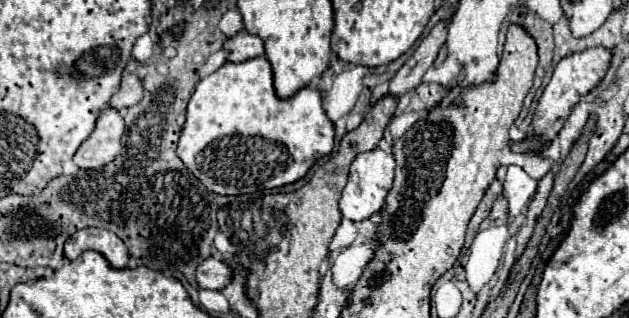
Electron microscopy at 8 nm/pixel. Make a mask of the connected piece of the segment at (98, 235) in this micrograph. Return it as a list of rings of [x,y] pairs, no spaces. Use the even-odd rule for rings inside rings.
[[[81,229],[71,239],[67,239],[65,257],[73,261],[87,249],[101,253],[113,269],[125,269],[127,267],[127,261],[129,261],[127,247],[109,229]]]

